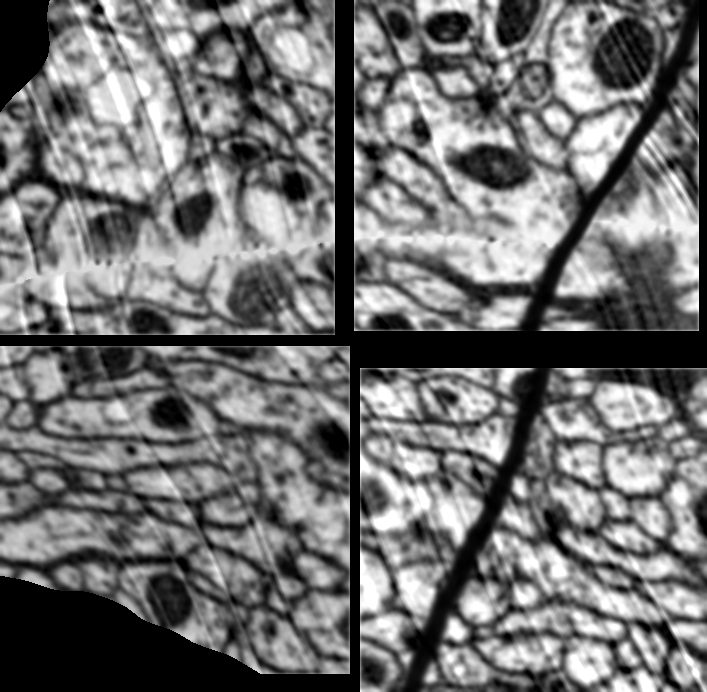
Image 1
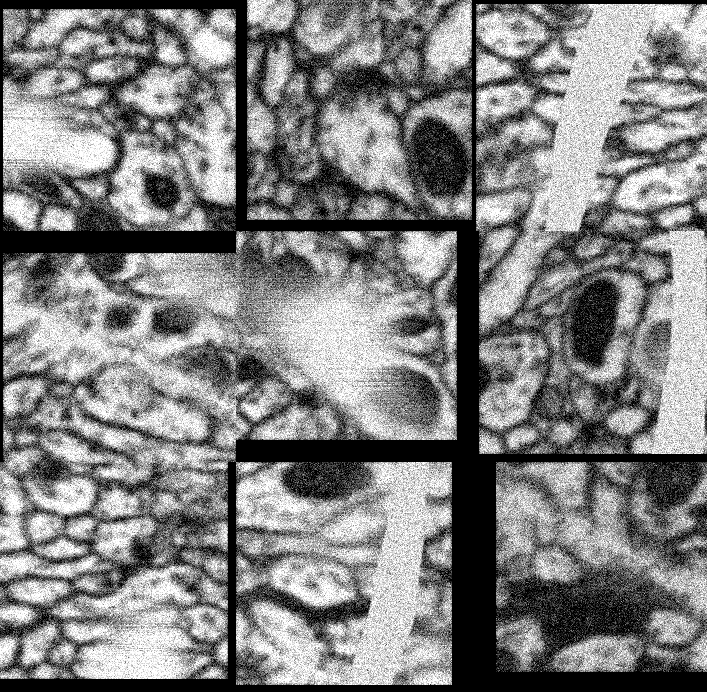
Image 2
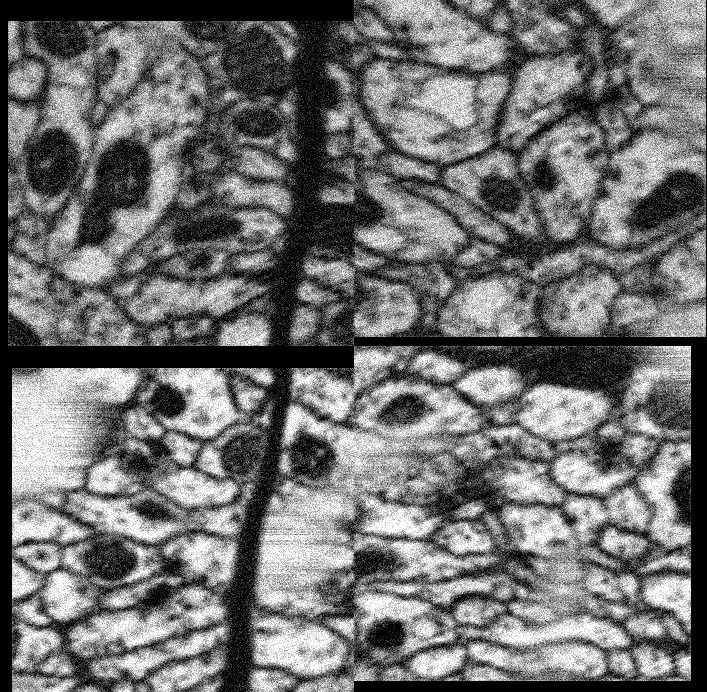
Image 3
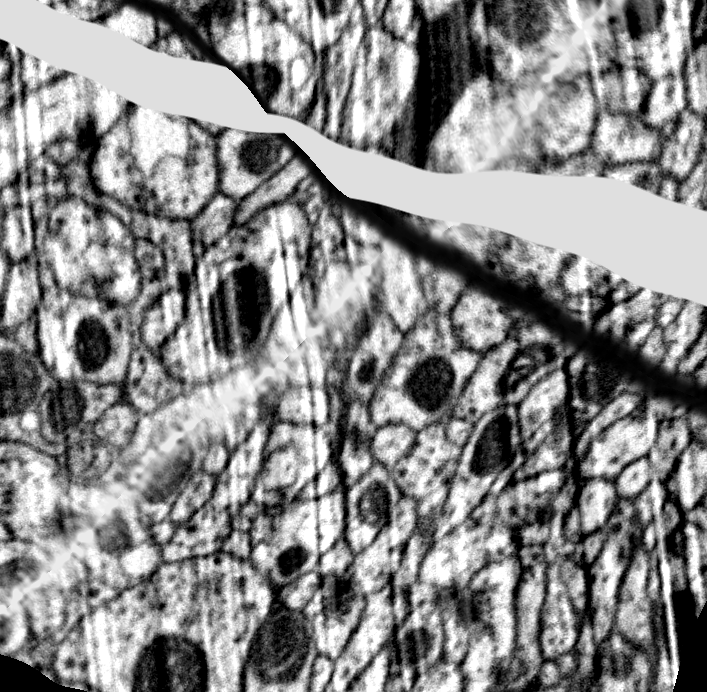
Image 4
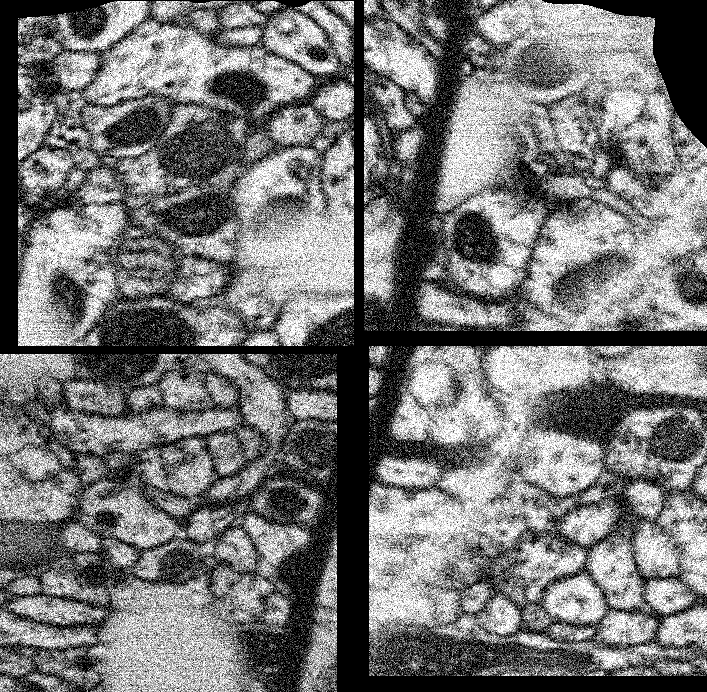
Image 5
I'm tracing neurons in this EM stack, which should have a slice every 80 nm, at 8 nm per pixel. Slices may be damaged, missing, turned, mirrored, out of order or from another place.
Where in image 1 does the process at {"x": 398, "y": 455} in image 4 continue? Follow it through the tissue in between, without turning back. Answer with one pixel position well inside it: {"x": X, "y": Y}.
{"x": 311, "y": 303}

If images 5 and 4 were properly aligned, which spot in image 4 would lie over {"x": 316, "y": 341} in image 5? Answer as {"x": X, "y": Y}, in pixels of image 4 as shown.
{"x": 223, "y": 349}

